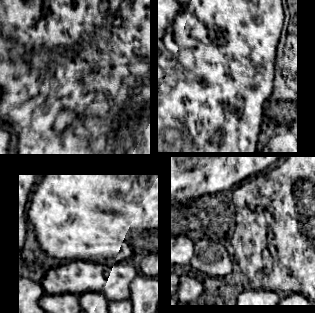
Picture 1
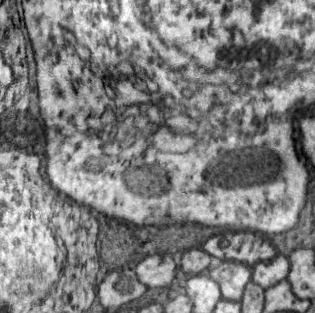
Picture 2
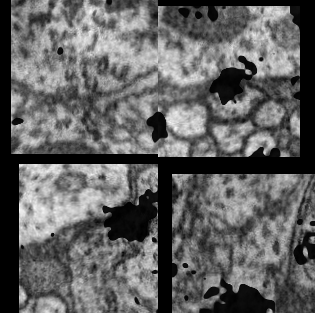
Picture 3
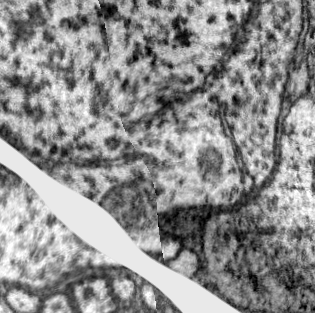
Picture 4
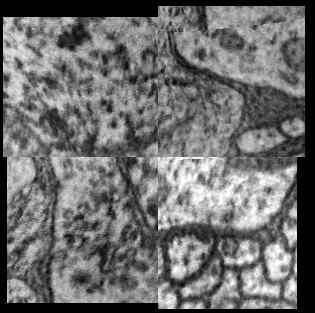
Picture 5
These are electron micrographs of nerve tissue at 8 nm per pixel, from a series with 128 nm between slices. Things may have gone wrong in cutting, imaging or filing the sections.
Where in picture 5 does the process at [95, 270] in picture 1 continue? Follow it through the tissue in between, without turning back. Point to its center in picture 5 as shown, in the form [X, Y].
[186, 252]

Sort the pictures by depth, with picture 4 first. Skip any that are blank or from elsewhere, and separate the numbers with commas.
4, 5, 3, 2, 1

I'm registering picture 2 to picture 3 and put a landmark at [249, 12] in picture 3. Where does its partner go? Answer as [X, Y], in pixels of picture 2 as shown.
[213, 166]

